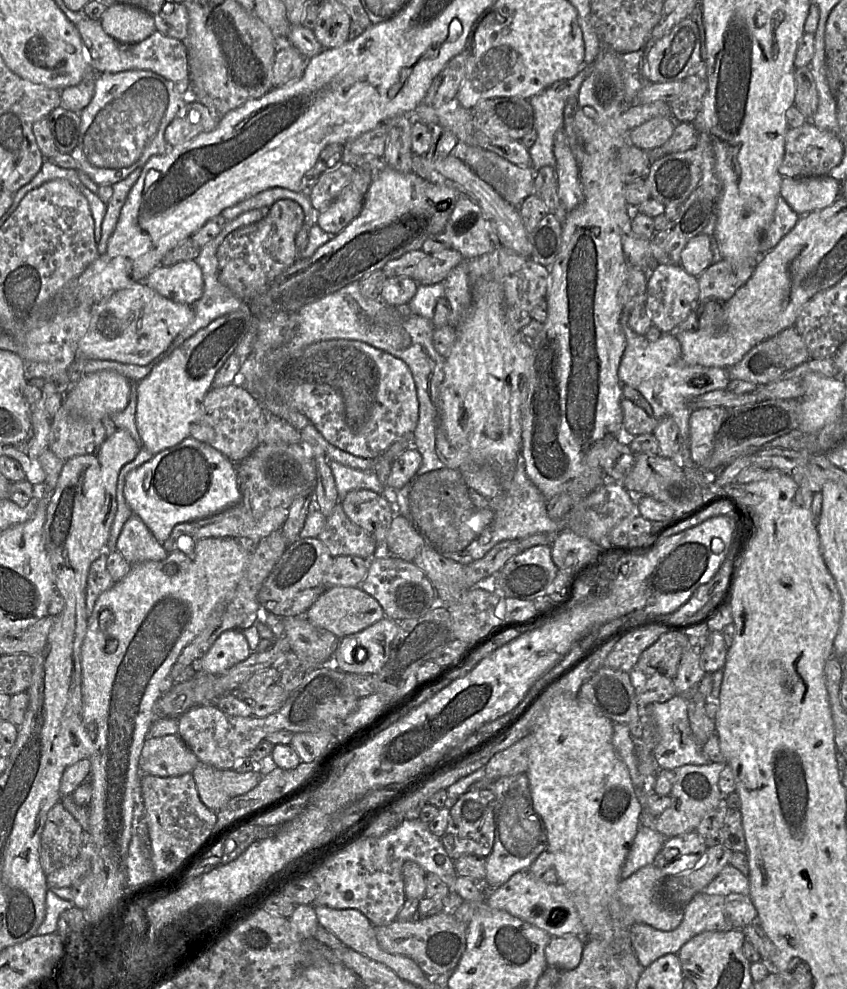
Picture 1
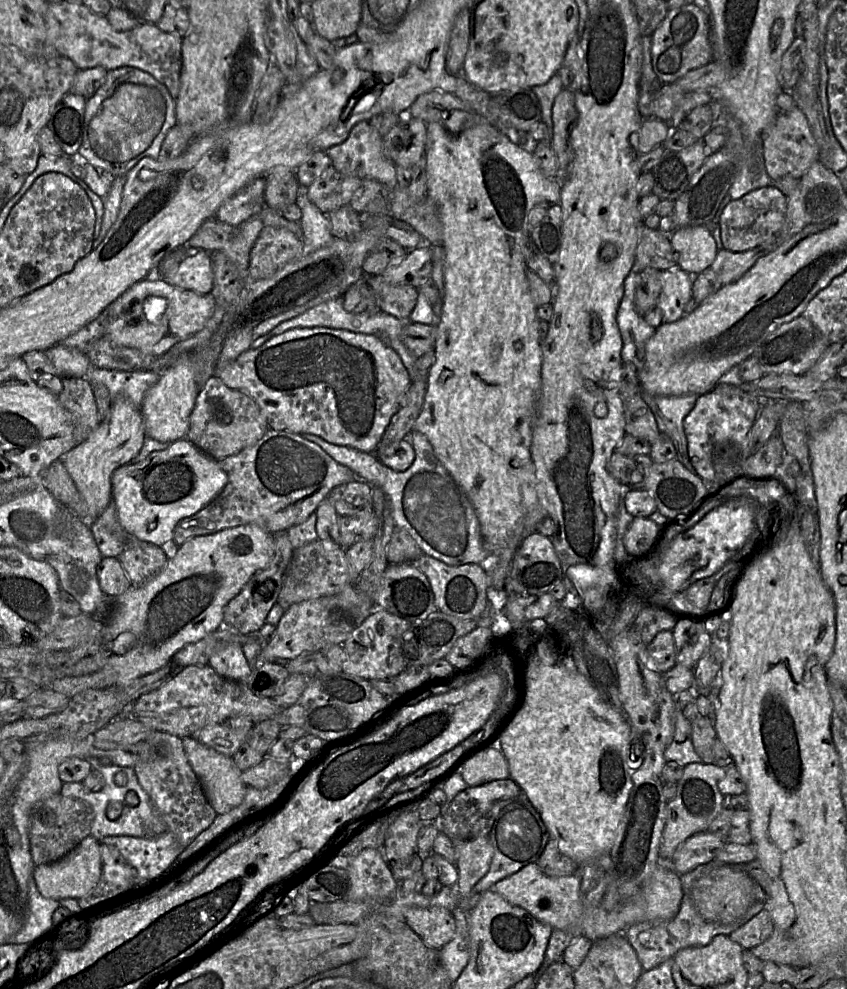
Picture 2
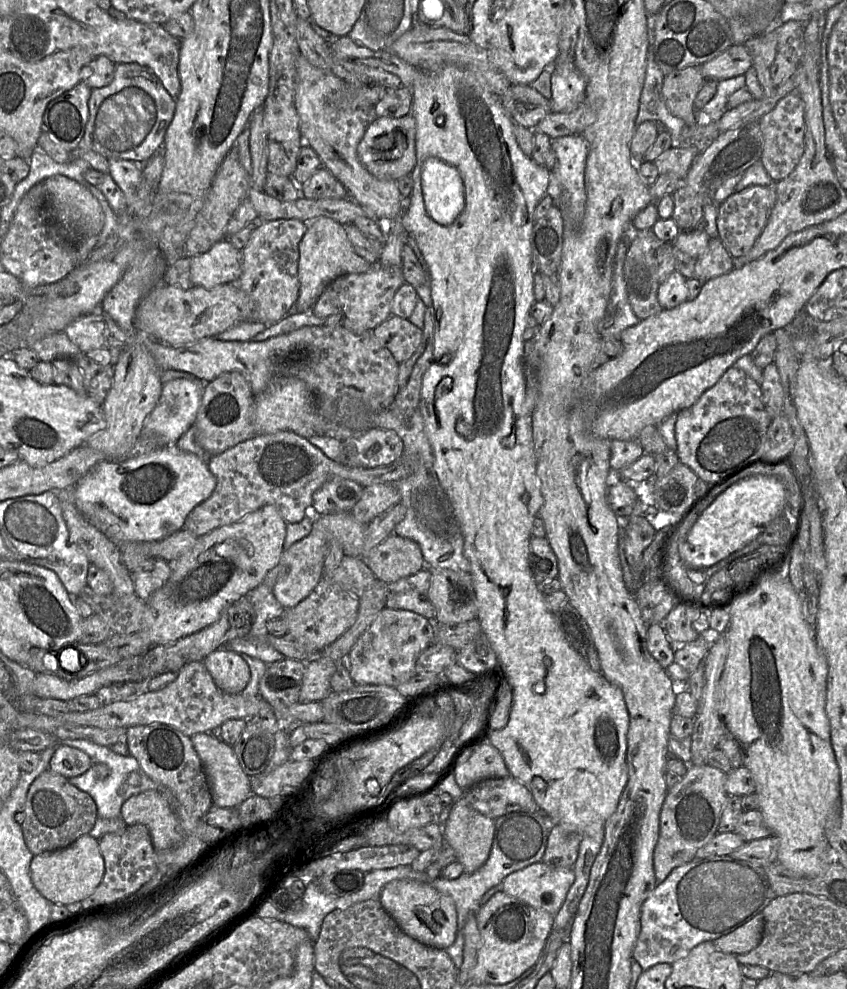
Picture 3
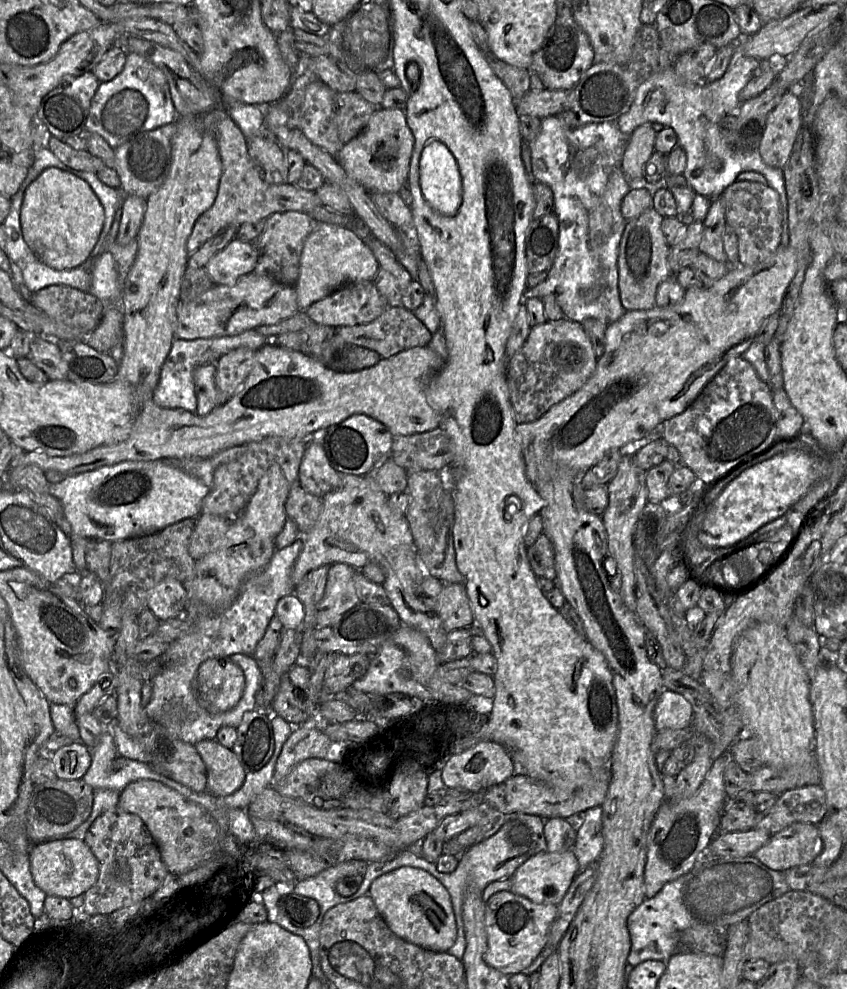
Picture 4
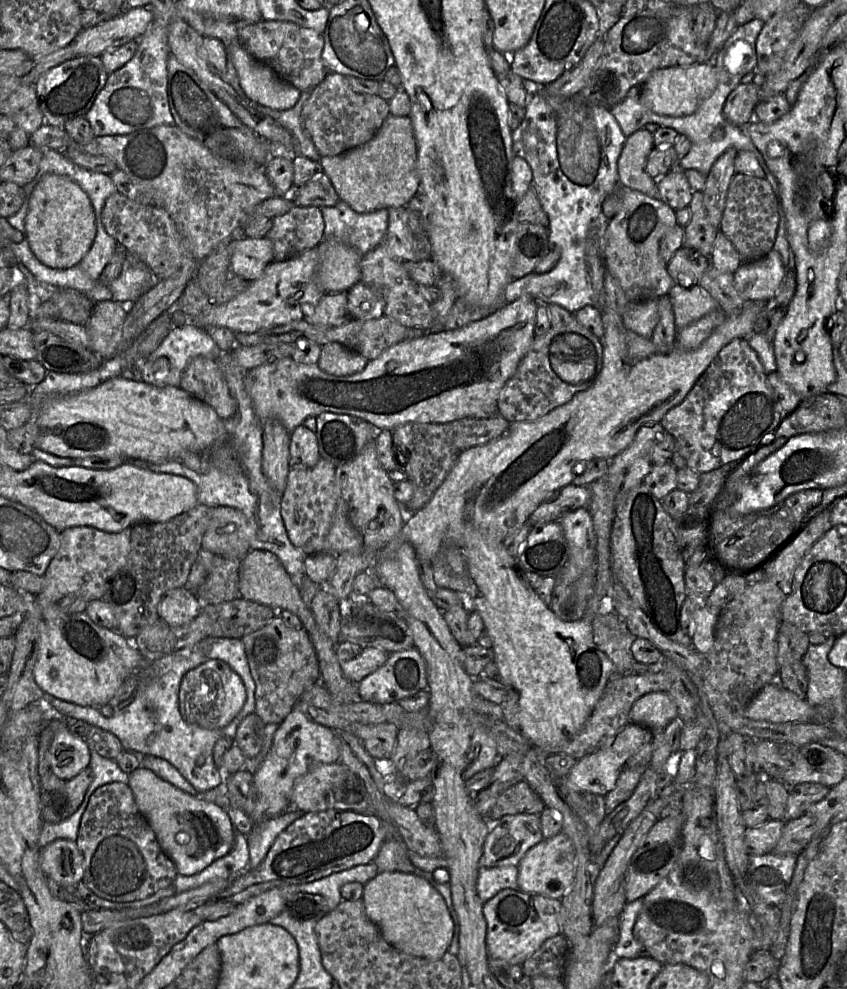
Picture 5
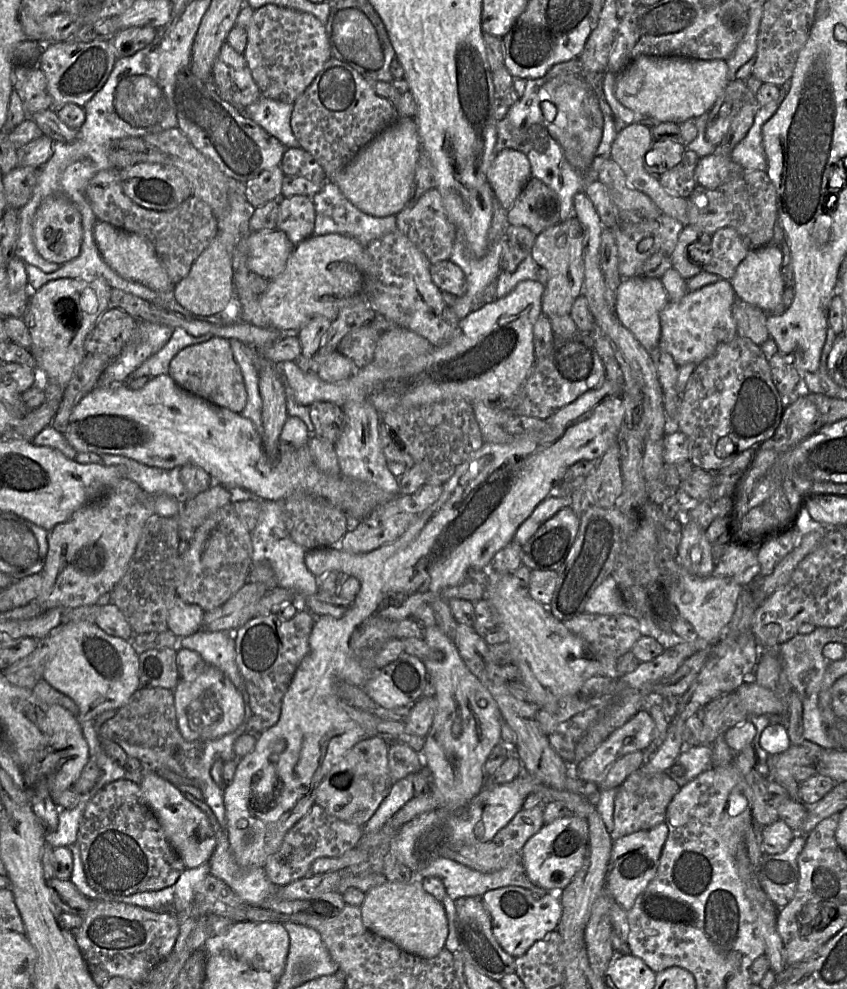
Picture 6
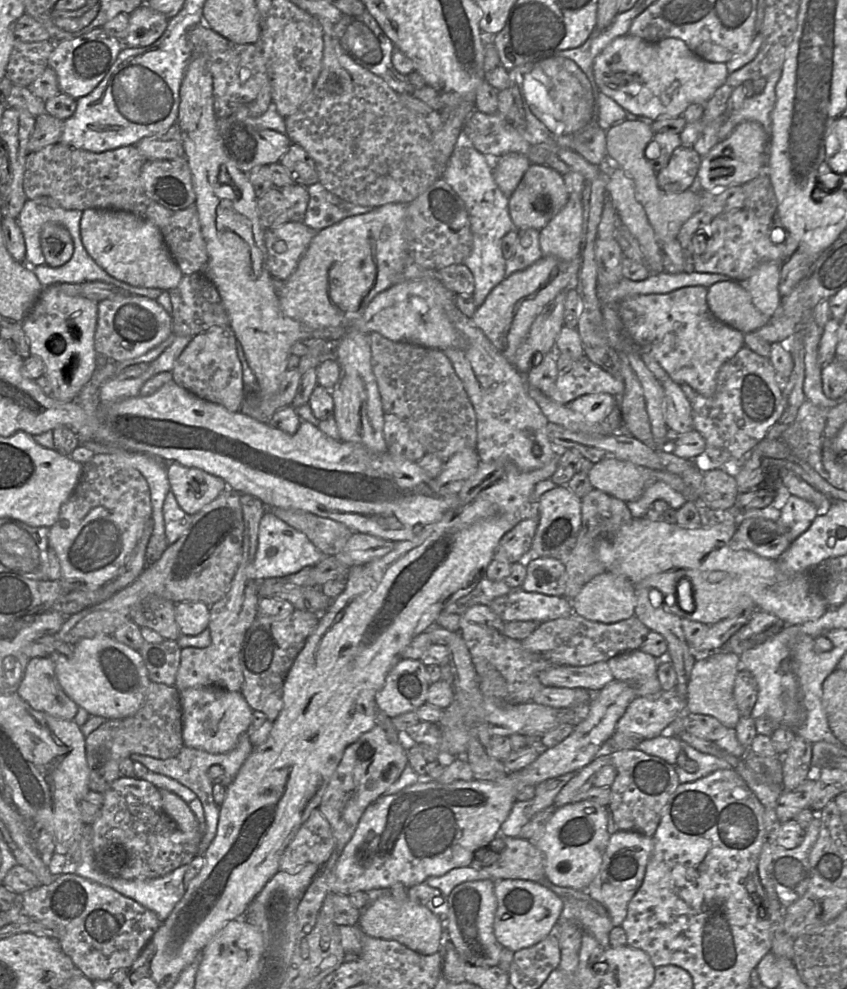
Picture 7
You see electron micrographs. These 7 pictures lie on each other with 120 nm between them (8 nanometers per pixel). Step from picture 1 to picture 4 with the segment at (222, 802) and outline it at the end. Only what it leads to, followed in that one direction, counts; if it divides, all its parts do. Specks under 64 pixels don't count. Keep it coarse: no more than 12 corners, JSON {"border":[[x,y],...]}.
{"border":[[216,739],[194,746],[206,766],[207,792],[224,797],[247,772]]}

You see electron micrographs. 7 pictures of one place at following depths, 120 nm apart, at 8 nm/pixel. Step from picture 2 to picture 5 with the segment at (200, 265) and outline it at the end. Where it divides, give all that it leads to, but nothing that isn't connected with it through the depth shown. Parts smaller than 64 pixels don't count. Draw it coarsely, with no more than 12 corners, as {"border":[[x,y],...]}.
{"border":[[267,237],[229,240],[230,273],[253,281],[274,261]]}

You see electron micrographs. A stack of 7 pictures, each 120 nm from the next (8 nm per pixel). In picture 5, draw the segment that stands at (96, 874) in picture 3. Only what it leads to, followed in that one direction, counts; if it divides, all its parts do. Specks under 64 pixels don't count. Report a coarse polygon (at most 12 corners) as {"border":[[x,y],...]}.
{"border":[[57,839],[40,850],[46,877],[76,887],[84,856],[76,841]]}

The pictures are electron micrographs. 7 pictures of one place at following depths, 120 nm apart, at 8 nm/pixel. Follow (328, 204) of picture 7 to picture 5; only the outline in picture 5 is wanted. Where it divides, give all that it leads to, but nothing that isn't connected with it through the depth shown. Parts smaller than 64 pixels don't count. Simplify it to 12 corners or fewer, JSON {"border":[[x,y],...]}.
{"border":[[339,200],[320,208],[325,240],[376,248],[388,209],[359,213]]}

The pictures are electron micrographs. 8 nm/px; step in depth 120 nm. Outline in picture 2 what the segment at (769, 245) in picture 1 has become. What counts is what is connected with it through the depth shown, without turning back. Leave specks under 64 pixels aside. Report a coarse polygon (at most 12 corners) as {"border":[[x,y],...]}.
{"border":[[774,185],[731,200],[723,248],[743,252],[782,228],[787,197]]}

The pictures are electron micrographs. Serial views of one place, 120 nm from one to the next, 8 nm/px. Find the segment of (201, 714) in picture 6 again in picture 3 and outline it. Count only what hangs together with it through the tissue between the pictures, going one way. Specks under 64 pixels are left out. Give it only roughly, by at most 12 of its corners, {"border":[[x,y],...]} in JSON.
{"border":[[217,649],[202,661],[220,690],[240,694],[250,669],[239,653]]}

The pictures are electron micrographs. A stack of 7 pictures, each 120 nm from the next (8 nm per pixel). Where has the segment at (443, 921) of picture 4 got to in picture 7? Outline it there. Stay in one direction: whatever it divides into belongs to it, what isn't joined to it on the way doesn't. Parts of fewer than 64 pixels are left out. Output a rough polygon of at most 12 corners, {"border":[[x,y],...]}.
{"border":[[380,897],[359,927],[424,955],[440,949],[443,923],[408,898]]}

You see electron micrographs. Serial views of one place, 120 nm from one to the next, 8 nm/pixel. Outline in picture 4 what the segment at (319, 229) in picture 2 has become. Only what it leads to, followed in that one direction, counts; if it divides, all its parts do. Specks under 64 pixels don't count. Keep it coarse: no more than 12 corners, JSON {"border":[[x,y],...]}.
{"border":[[319,223],[295,283],[300,311],[379,263],[353,231]]}

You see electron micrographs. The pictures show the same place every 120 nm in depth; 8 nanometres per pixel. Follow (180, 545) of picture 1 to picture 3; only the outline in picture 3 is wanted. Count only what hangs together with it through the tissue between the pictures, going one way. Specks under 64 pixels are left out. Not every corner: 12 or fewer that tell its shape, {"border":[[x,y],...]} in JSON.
{"border":[[291,431],[208,460],[217,481],[183,528],[197,537],[274,505],[286,523],[336,477],[367,487],[412,473],[328,458]]}

